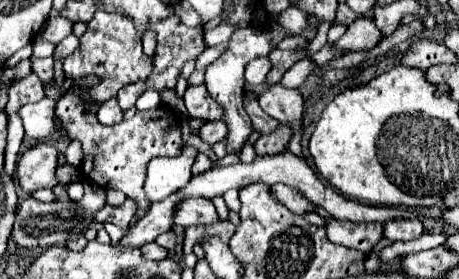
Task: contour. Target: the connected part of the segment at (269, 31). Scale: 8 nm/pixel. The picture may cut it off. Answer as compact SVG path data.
M316 16L308 18L308 28L302 30L300 34L292 34L292 32L282 32L282 28L278 28L276 24L268 24L262 28L238 28L232 38L230 38L230 46L228 50L206 68L206 88L210 92L210 96L224 108L224 122L228 126L228 136L226 136L226 152L240 152L242 146L246 144L246 140L252 134L252 122L248 118L248 114L242 108L242 84L244 84L244 68L250 60L258 58L258 56L268 56L268 52L272 50L272 46L276 44L276 40L284 40L288 36L304 36L308 42L314 40L316 36L316 28L318 28L320 20Z

